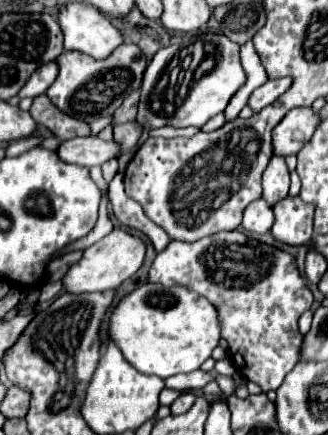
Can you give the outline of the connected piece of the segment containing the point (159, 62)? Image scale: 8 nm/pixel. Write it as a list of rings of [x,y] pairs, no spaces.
[[[198,33],[178,45],[160,49],[144,71],[138,121],[146,129],[164,125],[202,127],[208,119],[222,113],[232,95],[246,83],[238,49],[228,37],[210,33]]]

